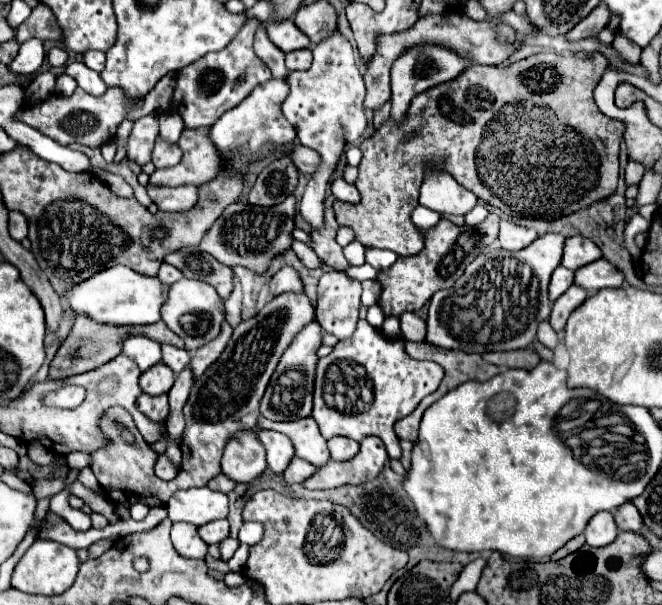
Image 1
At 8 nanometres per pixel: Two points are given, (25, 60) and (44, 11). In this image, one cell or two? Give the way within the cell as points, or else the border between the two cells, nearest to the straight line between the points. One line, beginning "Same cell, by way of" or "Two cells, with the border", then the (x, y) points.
Two cells, with the border (19, 44), (23, 44), (24, 42), (27, 42), (28, 40), (34, 38), (43, 41)

